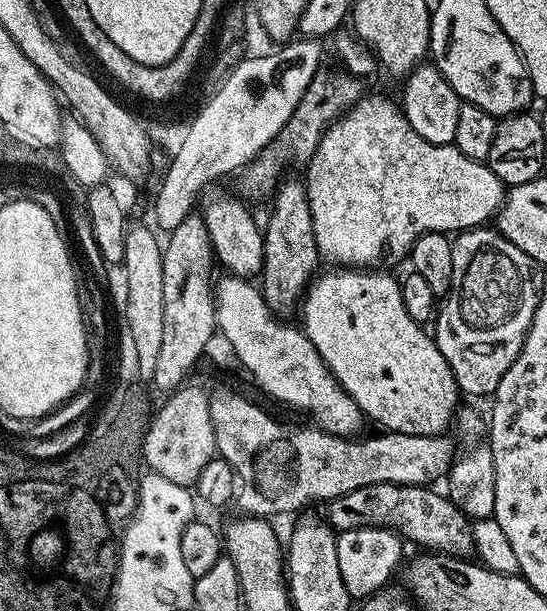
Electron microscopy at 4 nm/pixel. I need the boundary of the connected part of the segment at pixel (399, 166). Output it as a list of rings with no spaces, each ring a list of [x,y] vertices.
[[[385,94],[385,102],[387,108],[383,108],[383,112],[387,110],[385,116],[381,116],[381,120],[353,120],[353,114],[347,110],[342,113],[334,122],[328,125],[323,136],[319,139],[315,153],[311,161],[305,165],[307,172],[307,180],[305,179],[305,187],[307,189],[307,197],[309,198],[309,210],[313,218],[313,234],[315,241],[319,247],[319,255],[324,261],[332,260],[332,265],[346,266],[351,270],[379,270],[384,266],[382,264],[399,264],[408,259],[411,247],[420,236],[424,236],[426,232],[441,232],[444,234],[455,234],[460,230],[470,230],[488,223],[487,220],[496,215],[500,204],[503,203],[505,195],[505,185],[493,174],[493,170],[487,167],[486,163],[481,160],[474,160],[465,154],[461,154],[461,150],[455,147],[454,143],[434,144],[425,138],[421,138],[421,134],[417,134],[417,130],[413,130],[413,126],[409,126],[407,115],[403,113],[402,107],[390,95]]]

